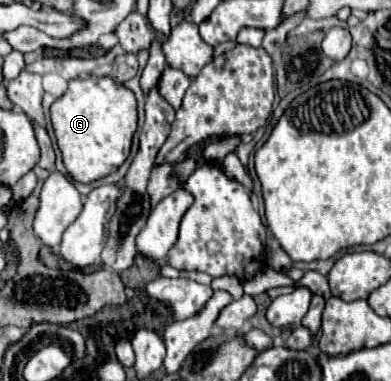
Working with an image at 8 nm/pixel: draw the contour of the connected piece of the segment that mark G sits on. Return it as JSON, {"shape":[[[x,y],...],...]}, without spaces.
{"shape":[[[109,76],[77,78],[77,80],[71,80],[67,92],[51,104],[51,124],[55,130],[57,146],[61,150],[63,166],[67,174],[75,182],[89,184],[113,174],[127,160],[131,150],[131,138],[137,130],[137,102],[131,90],[127,90],[123,84],[115,82]]]}

